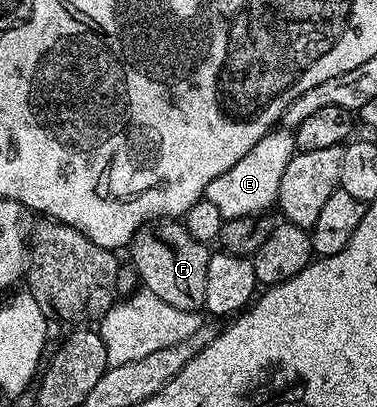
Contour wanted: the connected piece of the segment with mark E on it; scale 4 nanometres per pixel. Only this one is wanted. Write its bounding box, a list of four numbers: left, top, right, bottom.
[205,126,298,220]

